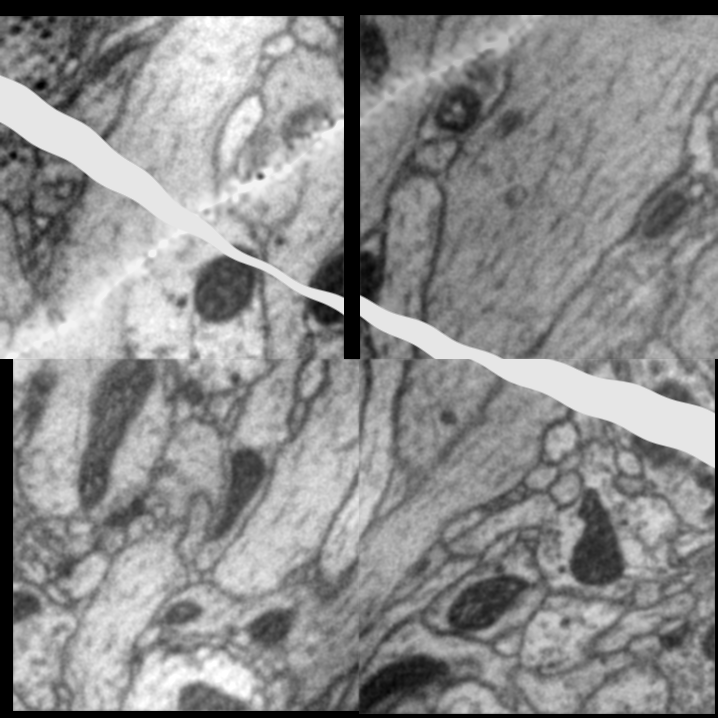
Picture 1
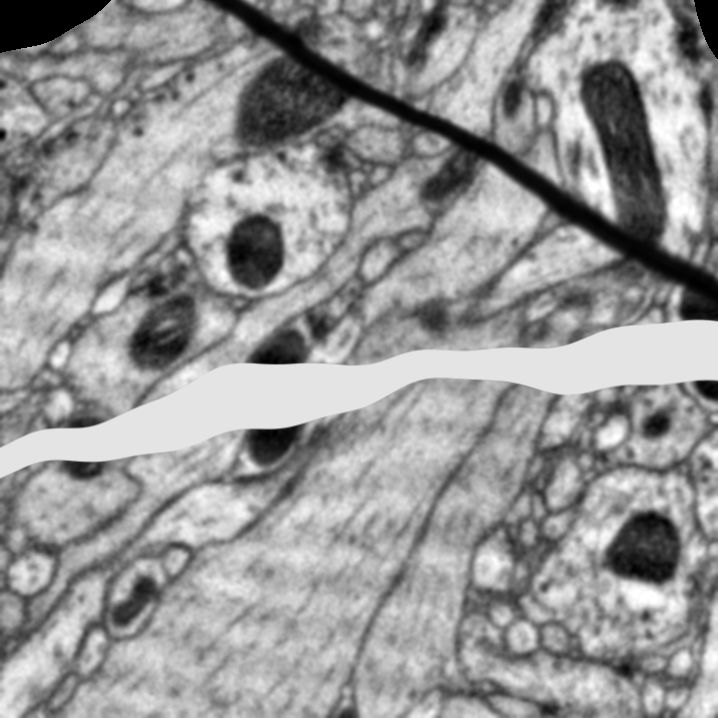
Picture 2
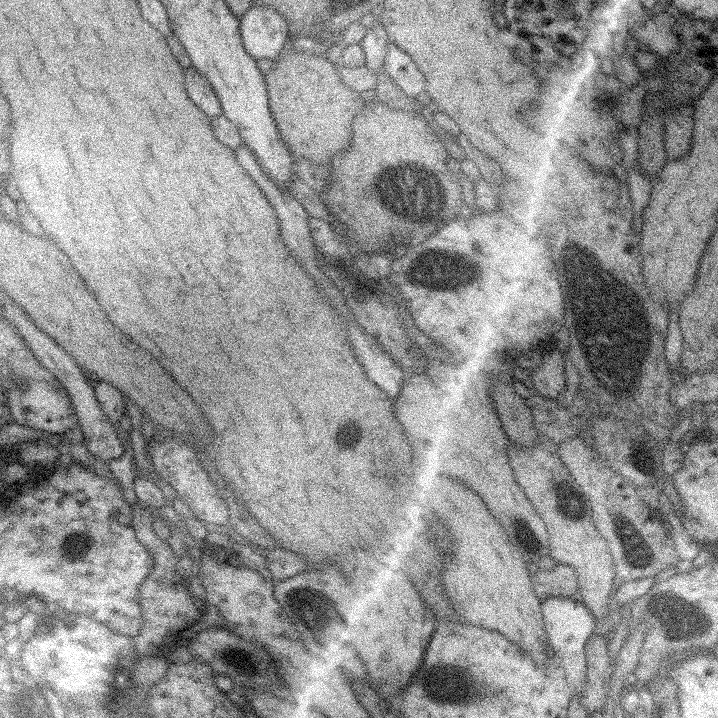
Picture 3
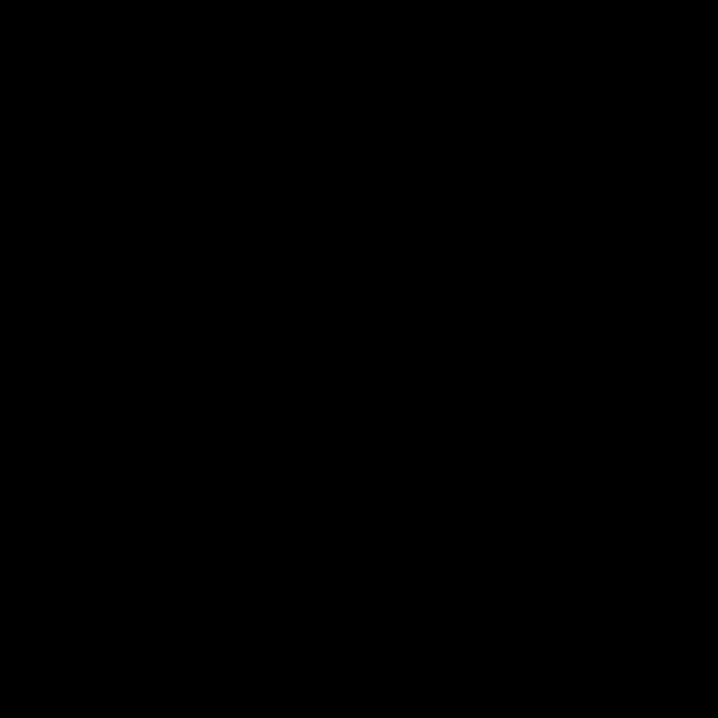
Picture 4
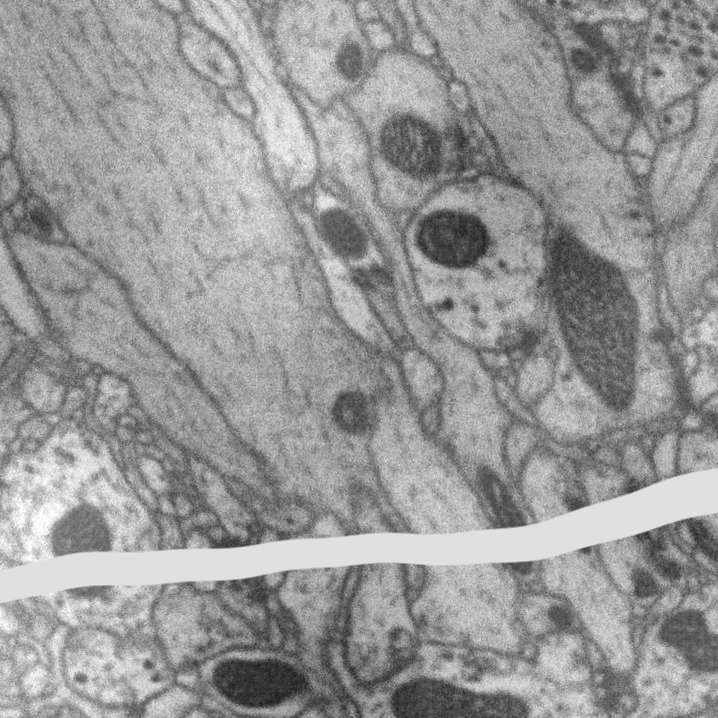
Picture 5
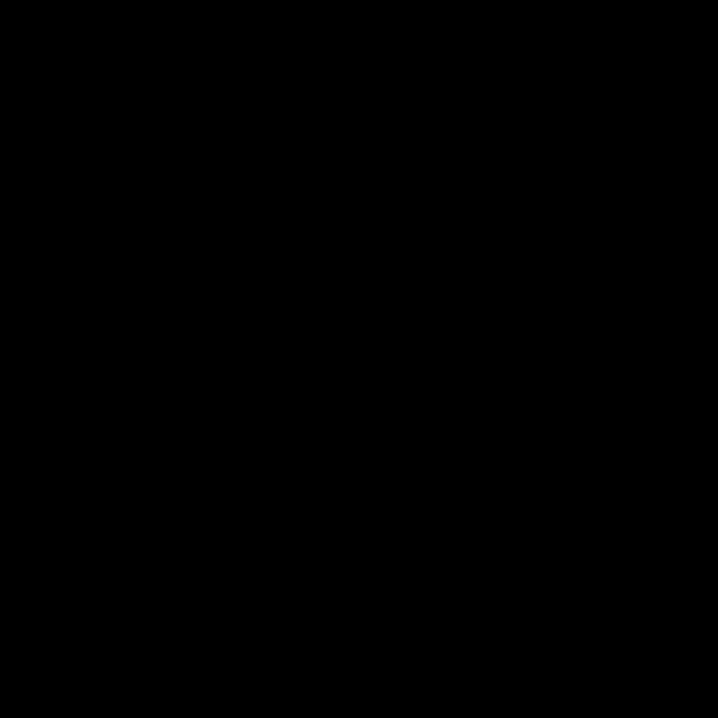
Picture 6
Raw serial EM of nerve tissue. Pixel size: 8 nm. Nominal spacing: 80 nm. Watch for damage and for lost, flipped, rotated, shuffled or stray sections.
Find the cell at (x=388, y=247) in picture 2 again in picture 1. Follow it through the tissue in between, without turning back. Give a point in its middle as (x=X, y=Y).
(x=312, y=376)

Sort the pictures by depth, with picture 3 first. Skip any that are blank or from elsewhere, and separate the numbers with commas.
3, 5, 2, 1

